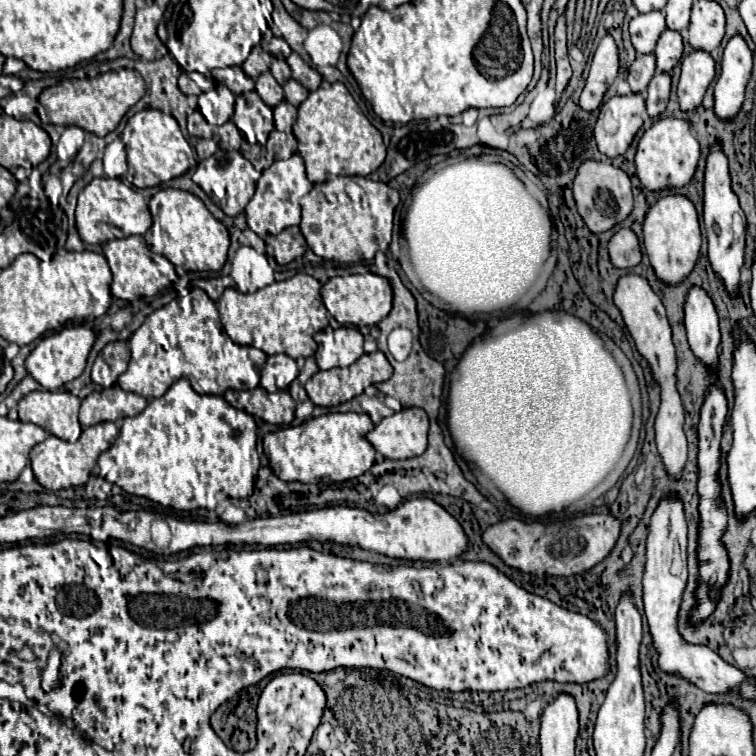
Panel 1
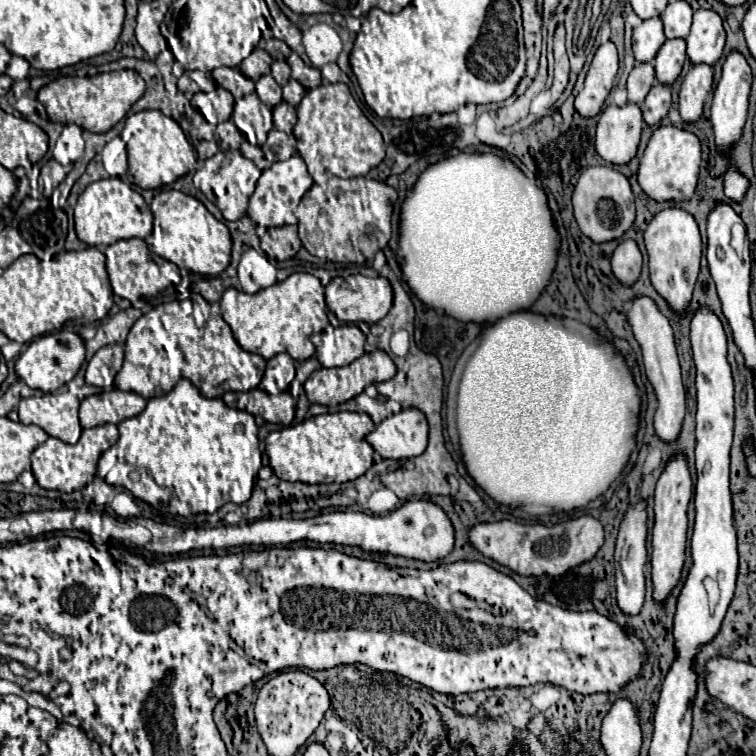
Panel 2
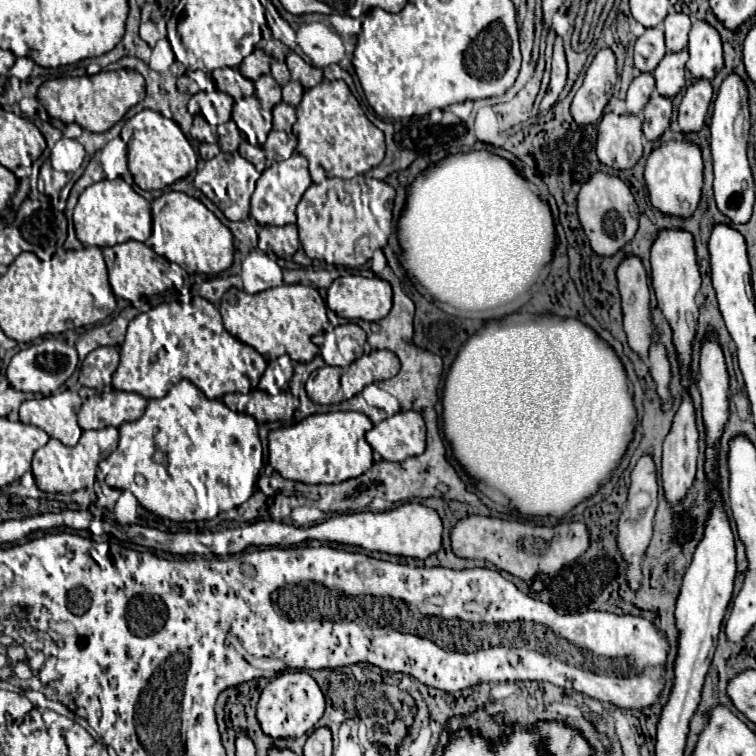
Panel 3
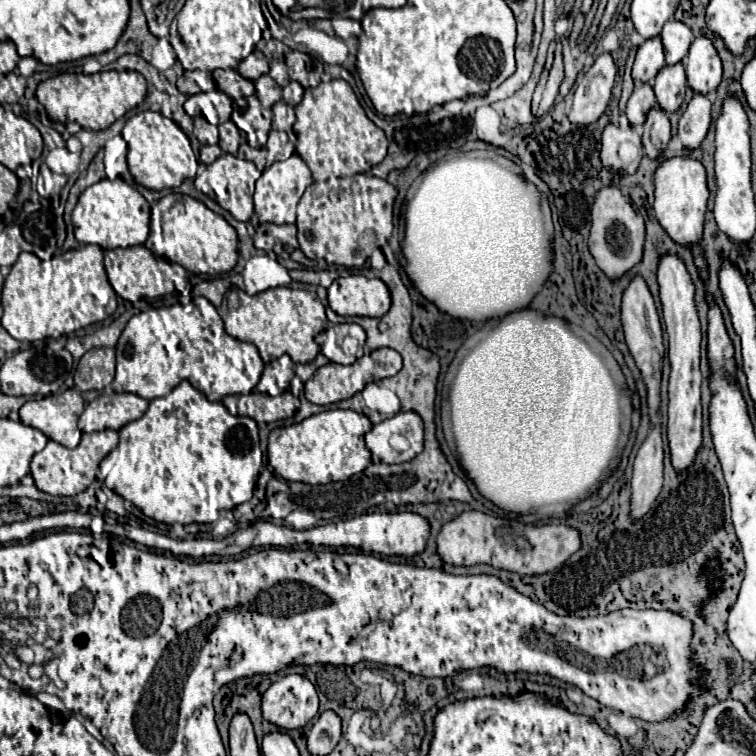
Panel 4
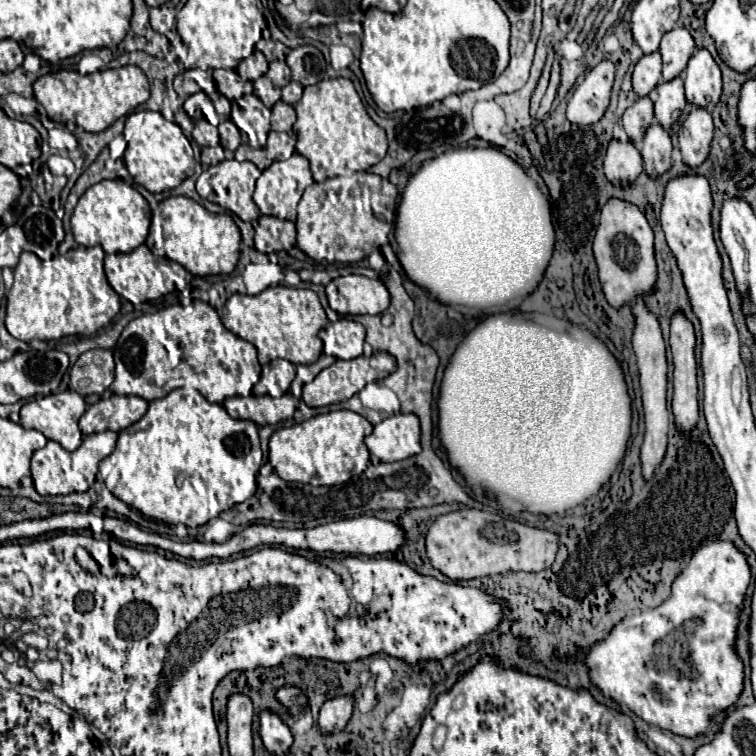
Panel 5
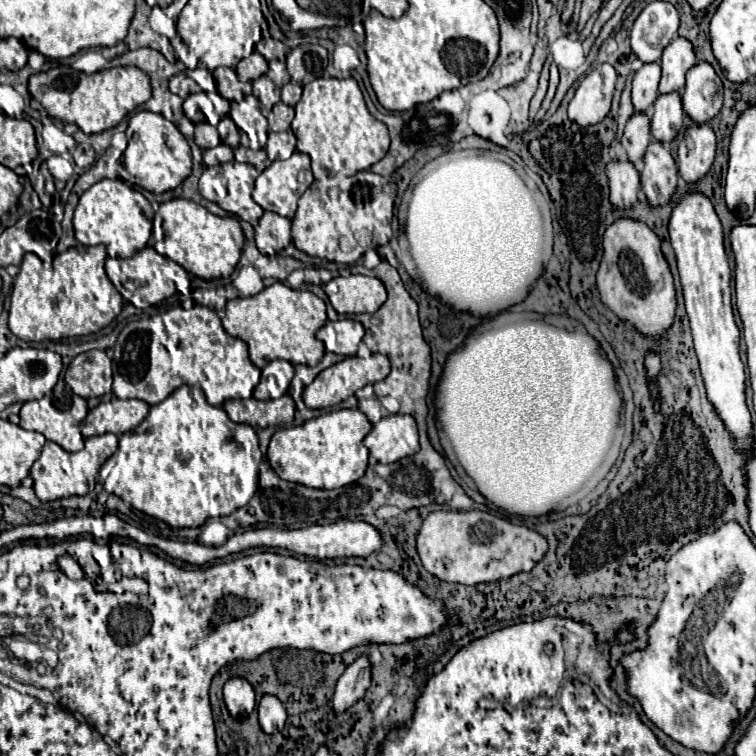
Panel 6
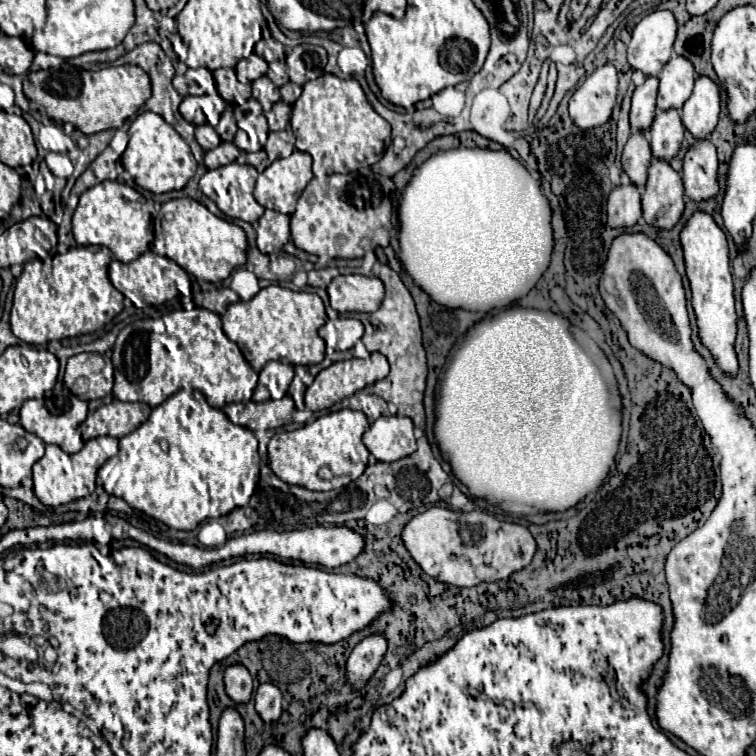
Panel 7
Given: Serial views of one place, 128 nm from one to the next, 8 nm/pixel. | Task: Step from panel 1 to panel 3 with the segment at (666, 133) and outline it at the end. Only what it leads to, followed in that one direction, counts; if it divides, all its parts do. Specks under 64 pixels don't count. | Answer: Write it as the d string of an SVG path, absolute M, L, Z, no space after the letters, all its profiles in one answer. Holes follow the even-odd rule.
M666 142L660 148L656 148L644 170L644 178L650 192L650 202L654 208L658 208L664 216L676 216L676 218L690 218L694 210L698 208L700 196L702 196L702 156L700 148L692 142Z

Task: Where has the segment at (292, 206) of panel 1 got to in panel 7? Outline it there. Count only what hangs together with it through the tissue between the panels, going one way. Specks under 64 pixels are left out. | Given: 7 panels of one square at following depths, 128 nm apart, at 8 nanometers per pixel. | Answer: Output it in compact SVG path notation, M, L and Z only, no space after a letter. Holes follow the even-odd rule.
M294 150L288 158L274 160L256 180L254 198L260 206L292 214L296 200L312 180L312 156Z

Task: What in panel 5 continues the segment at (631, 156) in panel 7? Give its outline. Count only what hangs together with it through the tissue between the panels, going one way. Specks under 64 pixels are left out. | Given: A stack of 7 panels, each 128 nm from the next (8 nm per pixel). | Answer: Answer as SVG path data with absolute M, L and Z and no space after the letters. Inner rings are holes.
M648 96L638 98L622 116L622 124L624 130L628 134L628 140L634 146L640 146L640 140L644 138L644 132L648 130L648 126L652 126L654 120L654 108L652 108L652 100Z

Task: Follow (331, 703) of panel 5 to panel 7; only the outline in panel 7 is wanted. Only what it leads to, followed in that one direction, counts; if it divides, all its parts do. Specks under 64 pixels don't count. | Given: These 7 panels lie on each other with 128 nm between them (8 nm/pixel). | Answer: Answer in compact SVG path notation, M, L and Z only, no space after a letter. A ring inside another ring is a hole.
M370 634L356 644L346 664L346 678L354 690L362 688L366 680L376 672L386 652L386 638L382 634Z

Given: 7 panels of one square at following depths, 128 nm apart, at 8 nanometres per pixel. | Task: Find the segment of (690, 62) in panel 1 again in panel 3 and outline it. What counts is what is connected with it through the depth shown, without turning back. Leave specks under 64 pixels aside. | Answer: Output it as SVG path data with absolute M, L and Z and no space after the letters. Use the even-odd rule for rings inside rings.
M694 80L692 86L684 92L682 104L678 108L678 124L684 134L700 132L712 102L712 86L708 80Z

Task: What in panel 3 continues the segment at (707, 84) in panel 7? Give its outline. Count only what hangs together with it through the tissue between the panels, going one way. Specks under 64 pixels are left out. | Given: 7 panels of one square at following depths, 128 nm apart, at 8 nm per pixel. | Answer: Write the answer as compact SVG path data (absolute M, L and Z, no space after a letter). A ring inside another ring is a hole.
M696 20L690 30L690 42L688 42L690 58L686 62L686 68L690 74L698 78L712 80L724 66L722 60L722 40L710 24Z

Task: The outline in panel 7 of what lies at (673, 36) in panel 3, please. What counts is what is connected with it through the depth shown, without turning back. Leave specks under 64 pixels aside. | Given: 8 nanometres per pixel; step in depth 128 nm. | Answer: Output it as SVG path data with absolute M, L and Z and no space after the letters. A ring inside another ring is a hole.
M672 56L670 62L660 72L658 108L680 110L694 88L694 66L684 56Z

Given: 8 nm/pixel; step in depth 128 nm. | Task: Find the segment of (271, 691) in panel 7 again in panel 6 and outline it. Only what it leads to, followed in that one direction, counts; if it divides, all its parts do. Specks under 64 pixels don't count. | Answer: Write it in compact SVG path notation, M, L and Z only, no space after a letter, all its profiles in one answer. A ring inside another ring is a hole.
M270 694L262 696L262 700L258 704L258 718L260 718L260 726L266 734L280 732L284 728L286 716L288 714L276 696L270 696Z

